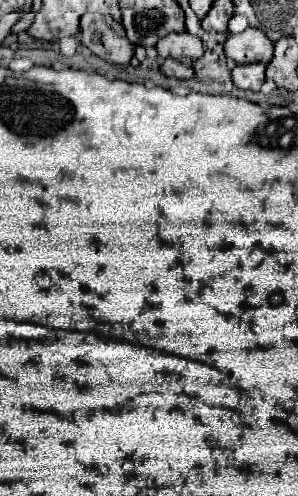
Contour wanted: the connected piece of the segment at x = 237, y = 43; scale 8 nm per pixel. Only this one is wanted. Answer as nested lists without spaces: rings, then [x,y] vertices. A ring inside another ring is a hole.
[[[248,27],[242,33],[230,33],[224,43],[226,57],[236,63],[270,63],[274,53],[274,43],[260,29]]]

